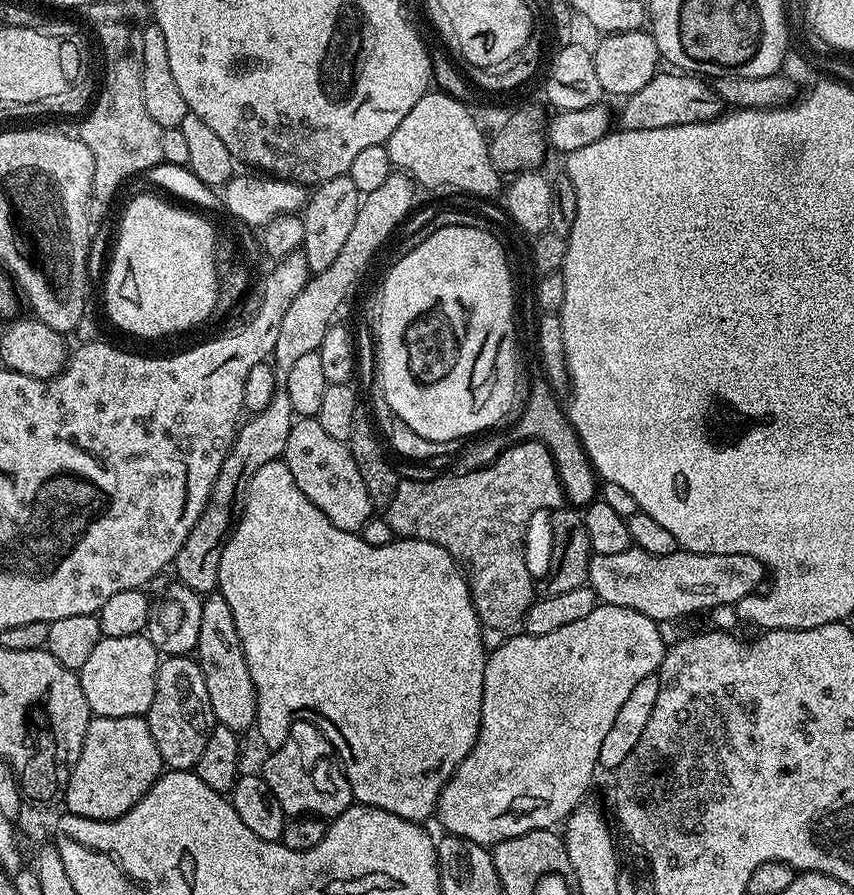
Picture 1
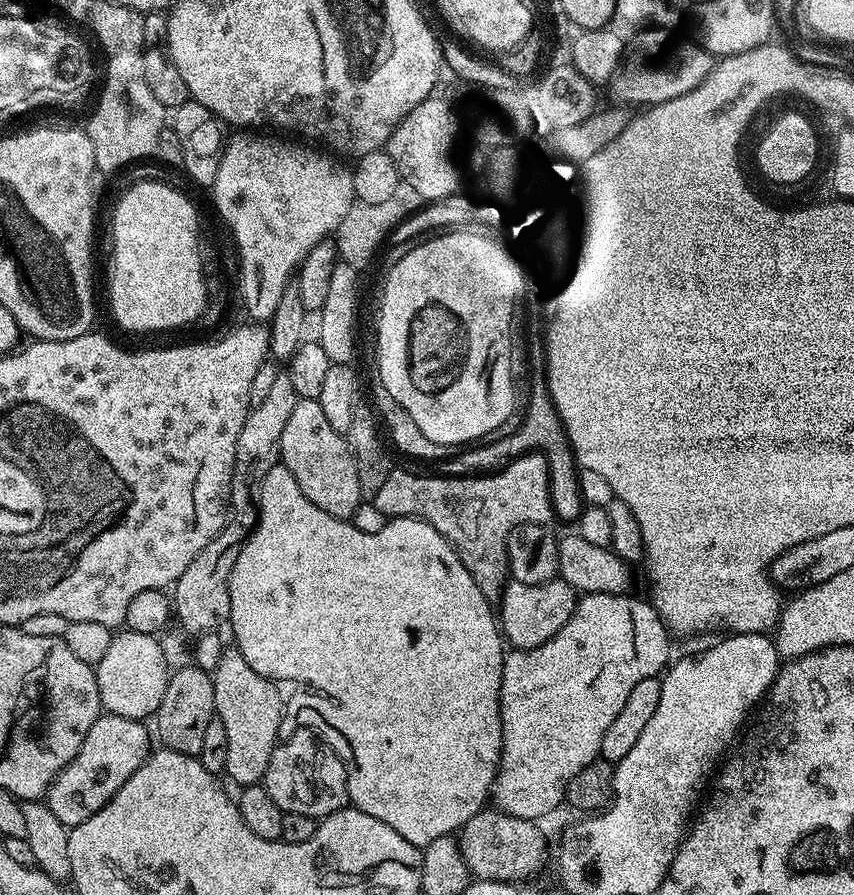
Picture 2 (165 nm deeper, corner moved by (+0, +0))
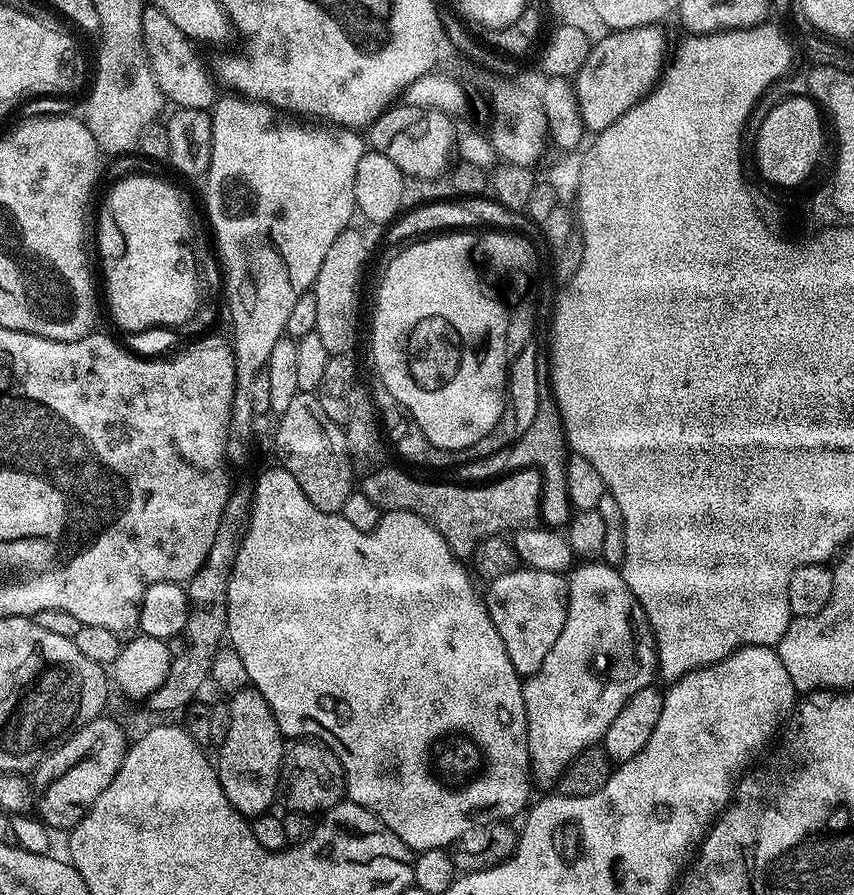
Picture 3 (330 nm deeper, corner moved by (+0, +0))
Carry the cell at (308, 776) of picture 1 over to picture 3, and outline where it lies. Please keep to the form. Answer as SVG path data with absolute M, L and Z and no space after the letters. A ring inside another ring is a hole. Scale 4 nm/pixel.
M296 738L285 747L280 763L279 791L282 793L284 808L293 812L323 814L346 796L344 771L338 758L325 744L311 738Z

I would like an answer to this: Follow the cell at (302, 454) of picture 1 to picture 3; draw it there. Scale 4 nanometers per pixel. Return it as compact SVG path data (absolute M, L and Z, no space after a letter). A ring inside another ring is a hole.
M297 392L296 397L290 401L290 406L286 406L286 410L279 413L278 420L280 425L276 428L276 456L280 459L279 467L291 474L294 482L298 482L300 495L307 498L316 507L316 511L339 513L346 498L350 498L354 491L354 473L343 427L326 418L326 410L322 410L322 402L316 392Z

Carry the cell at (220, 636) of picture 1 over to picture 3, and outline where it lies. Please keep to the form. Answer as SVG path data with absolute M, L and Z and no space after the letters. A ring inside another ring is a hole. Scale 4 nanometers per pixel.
M254 687L239 688L231 693L230 702L227 701L228 729L226 730L226 742L218 746L220 761L215 761L216 776L220 780L222 790L226 790L226 798L230 798L232 805L236 807L246 818L255 818L265 815L272 803L278 800L278 785L280 782L280 763L284 757L286 747L285 737L280 731L278 722L262 694Z

